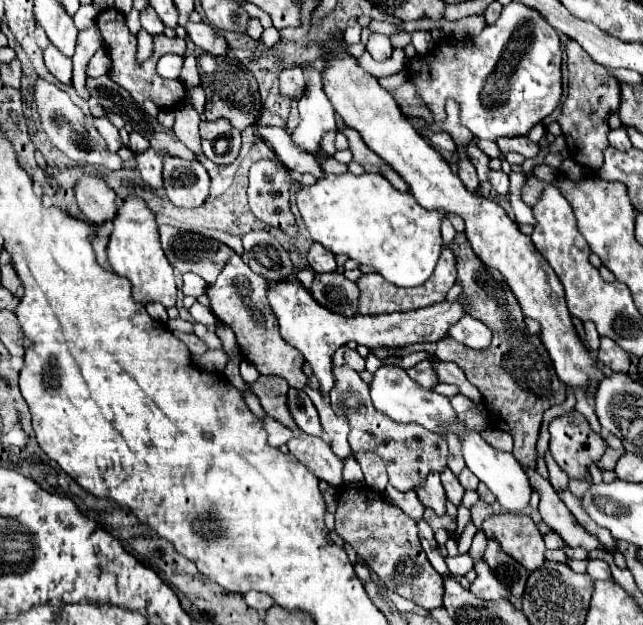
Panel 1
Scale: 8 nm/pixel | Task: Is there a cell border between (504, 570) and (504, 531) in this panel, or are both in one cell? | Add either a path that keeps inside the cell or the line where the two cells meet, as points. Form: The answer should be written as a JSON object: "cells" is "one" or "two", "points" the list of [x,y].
{"cells":"two","points":[[488,538],[494,538],[494,541],[497,541],[510,557],[516,559],[518,563],[523,565],[523,568],[530,572]]}

